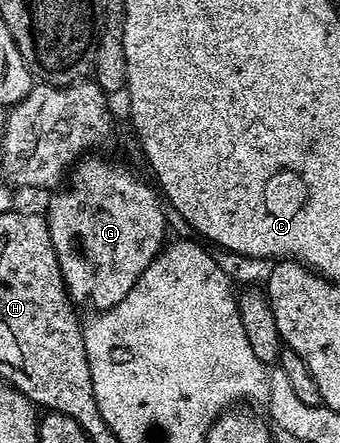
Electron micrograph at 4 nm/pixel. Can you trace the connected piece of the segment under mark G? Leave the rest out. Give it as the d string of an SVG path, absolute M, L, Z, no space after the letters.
M88 154L76 161L67 177L66 187L57 191L53 195L57 196L49 202L46 219L69 296L77 305L89 304L96 308L92 310L107 310L118 306L118 302L134 290L134 282L142 278L146 266L150 266L152 259L165 247L165 205L161 193L151 183L148 185L138 173L131 172L116 160L96 155L100 154Z

